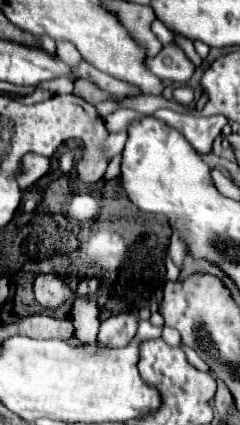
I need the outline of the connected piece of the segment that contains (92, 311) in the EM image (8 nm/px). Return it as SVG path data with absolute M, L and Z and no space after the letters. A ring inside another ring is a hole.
M81 299L81 319L73 319L73 305L71 305L71 321L75 325L79 341L93 343L99 333L99 307L93 299Z

